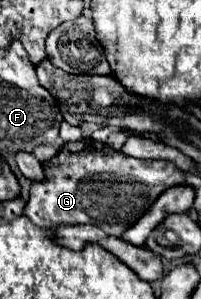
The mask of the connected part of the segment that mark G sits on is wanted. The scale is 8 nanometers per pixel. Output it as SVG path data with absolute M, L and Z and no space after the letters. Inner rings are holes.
M82 139L76 143L66 143L60 151L42 163L44 179L32 181L30 199L26 203L24 215L34 221L34 225L44 229L90 223L106 231L108 235L120 237L128 227L142 217L142 213L152 205L152 201L170 185L184 183L184 175L172 163L166 165L168 173L158 171L164 159L136 159L120 151L106 147L100 141ZM162 173L162 179L158 175ZM164 181L164 183L160 183Z

